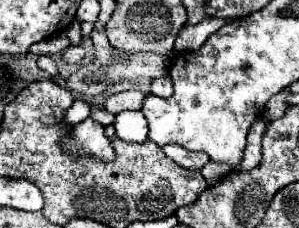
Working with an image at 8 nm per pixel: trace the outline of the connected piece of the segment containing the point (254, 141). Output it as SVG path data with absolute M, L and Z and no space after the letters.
M258 120L258 122L252 124L252 128L248 132L248 144L246 144L246 150L244 150L244 160L238 166L238 170L252 170L254 166L260 164L264 128L266 128L266 120Z

